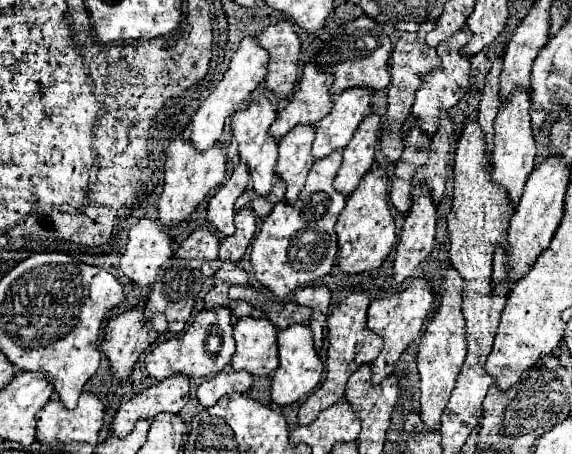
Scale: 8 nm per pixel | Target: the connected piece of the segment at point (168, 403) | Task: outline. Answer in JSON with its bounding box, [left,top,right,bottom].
[111,377,189,437]

